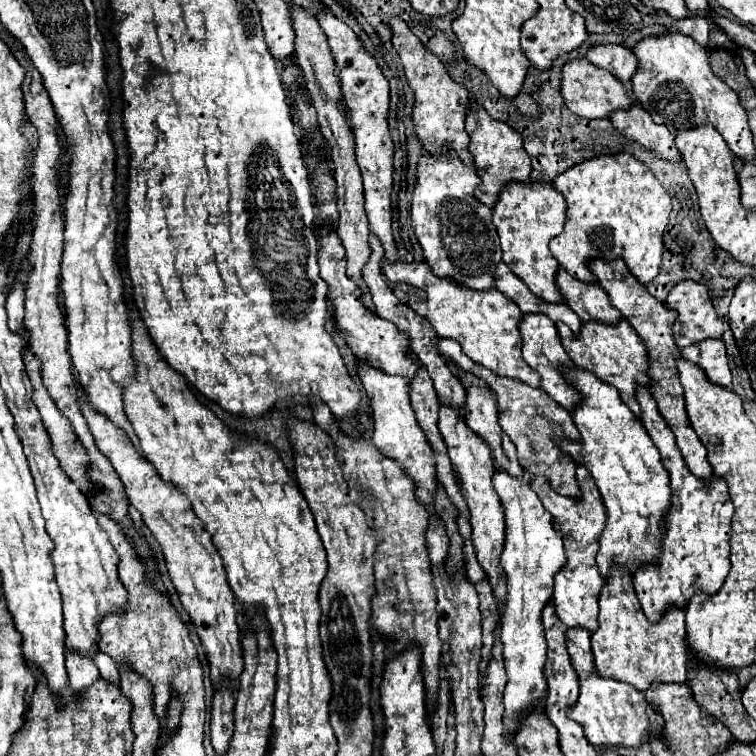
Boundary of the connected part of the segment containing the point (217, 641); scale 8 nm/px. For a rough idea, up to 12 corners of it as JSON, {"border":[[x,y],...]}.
{"border":[[81,391],[81,413],[155,535],[207,651],[243,671],[235,597],[189,499]]}

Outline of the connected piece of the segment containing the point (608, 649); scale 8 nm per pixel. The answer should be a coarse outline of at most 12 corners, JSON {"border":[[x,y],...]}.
{"border":[[625,567],[599,595],[601,677],[687,681],[685,611],[649,623]]}

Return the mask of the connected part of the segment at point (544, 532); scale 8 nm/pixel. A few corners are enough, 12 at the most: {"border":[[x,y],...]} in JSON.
{"border":[[495,471],[505,513],[505,739],[547,695],[541,611],[565,567],[531,477]]}

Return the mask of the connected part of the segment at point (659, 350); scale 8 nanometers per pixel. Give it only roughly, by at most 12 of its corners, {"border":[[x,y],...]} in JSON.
{"border":[[619,259],[591,271],[643,339],[651,393],[701,481],[713,471],[679,383],[679,347],[665,309]]}

